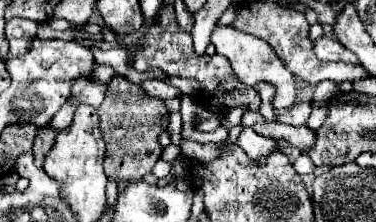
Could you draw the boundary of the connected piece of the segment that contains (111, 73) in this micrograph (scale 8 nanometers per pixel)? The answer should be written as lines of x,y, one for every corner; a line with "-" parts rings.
99,64
97,68
95,68
95,74
93,74
93,82
97,84
97,82
101,82
101,84
109,84
113,78
117,76
117,72
111,68
111,66
105,66
105,64

